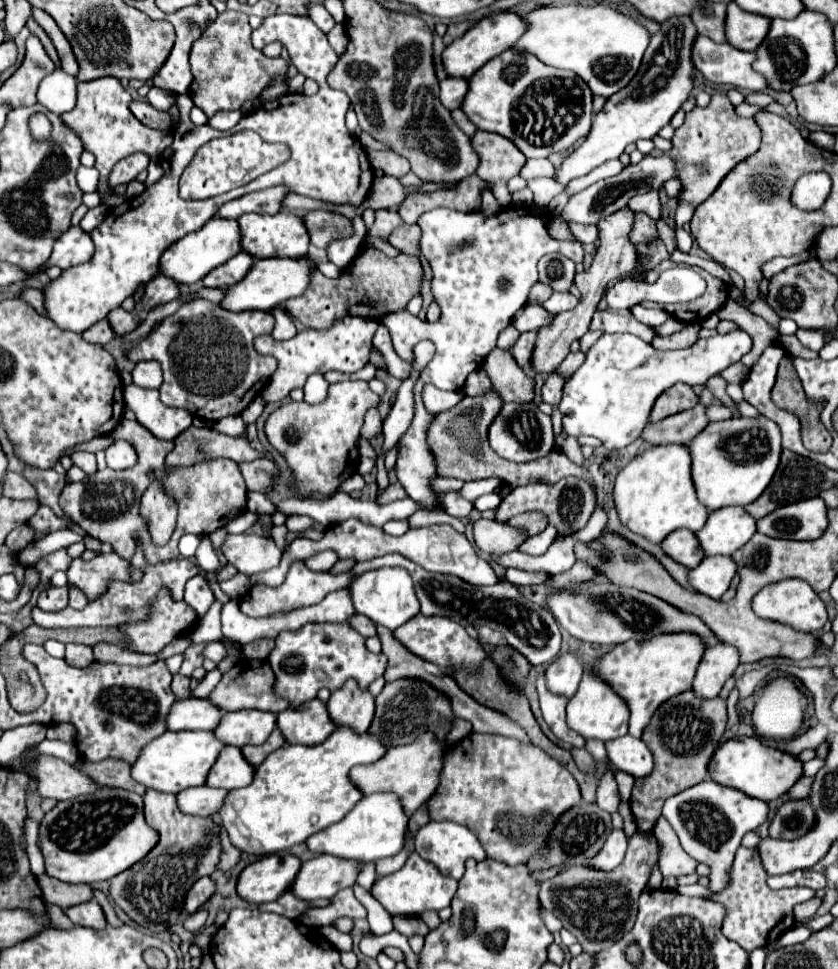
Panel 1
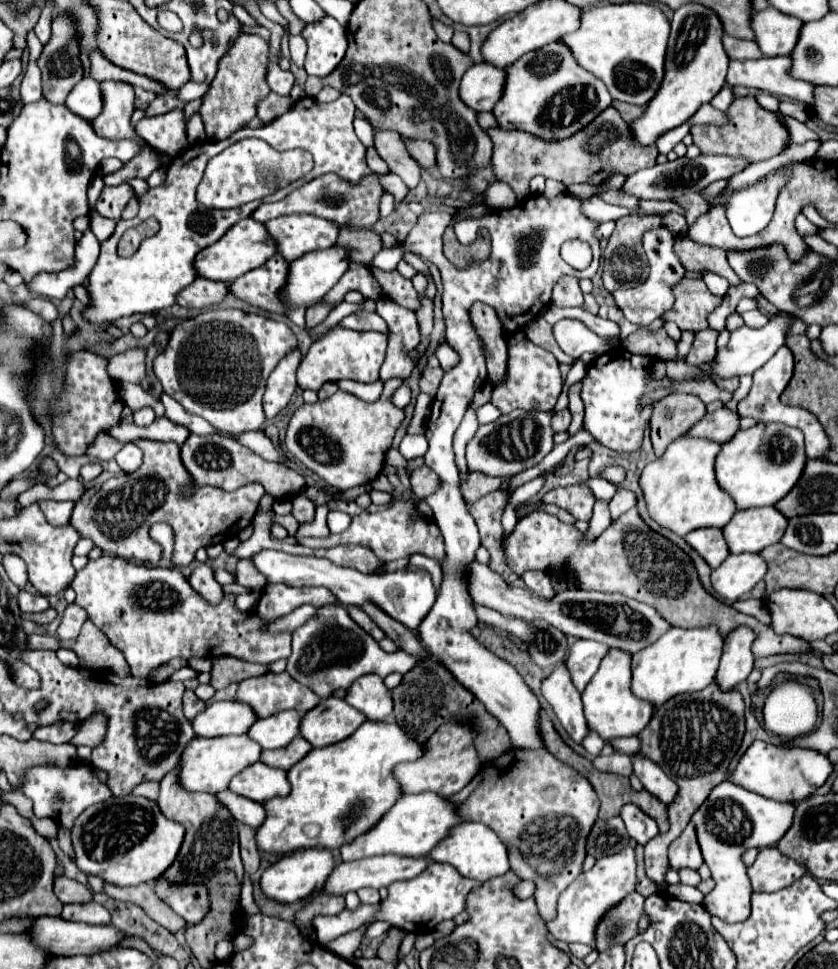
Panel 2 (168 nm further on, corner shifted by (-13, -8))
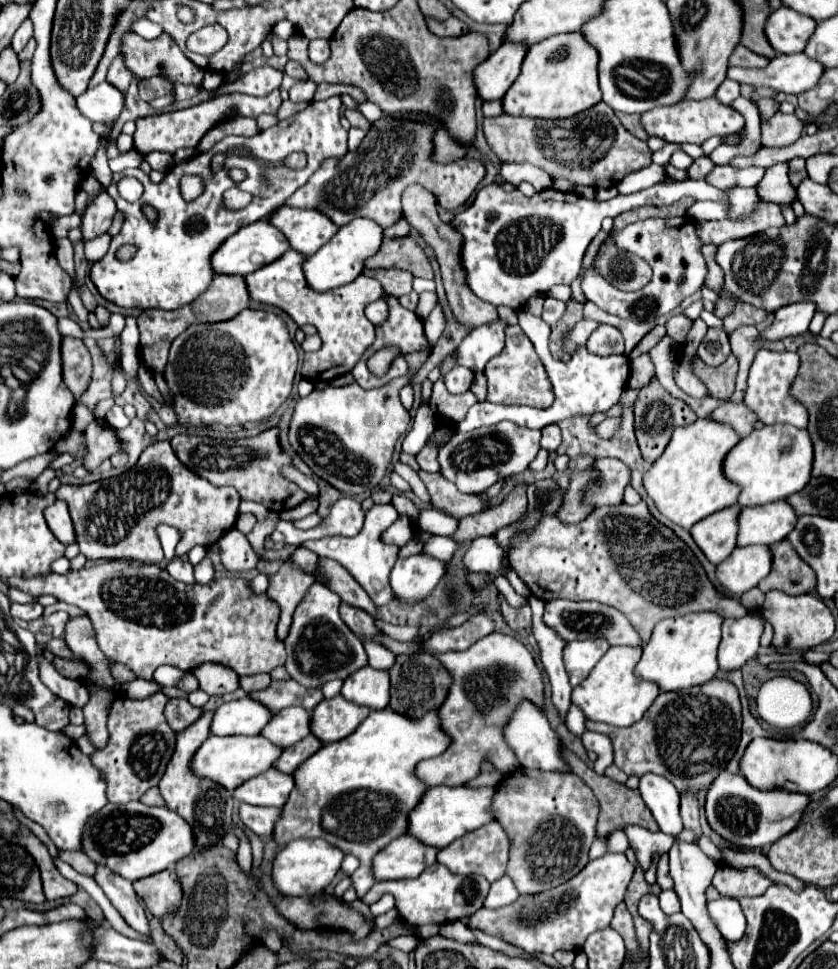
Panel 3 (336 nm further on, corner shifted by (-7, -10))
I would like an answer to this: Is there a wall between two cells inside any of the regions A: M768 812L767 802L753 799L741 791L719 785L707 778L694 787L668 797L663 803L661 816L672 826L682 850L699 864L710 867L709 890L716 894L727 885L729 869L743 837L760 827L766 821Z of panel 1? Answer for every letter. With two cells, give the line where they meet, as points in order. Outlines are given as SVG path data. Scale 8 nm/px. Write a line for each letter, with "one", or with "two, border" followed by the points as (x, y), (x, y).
A: one

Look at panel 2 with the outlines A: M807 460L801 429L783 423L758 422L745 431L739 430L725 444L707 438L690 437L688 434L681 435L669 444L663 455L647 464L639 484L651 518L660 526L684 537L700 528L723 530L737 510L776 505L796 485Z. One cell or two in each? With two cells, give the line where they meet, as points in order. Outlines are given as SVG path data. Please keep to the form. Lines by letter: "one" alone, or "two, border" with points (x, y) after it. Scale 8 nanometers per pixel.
A: two, border (722, 444), (714, 460), (715, 476), (718, 484), (730, 496), (738, 509)

